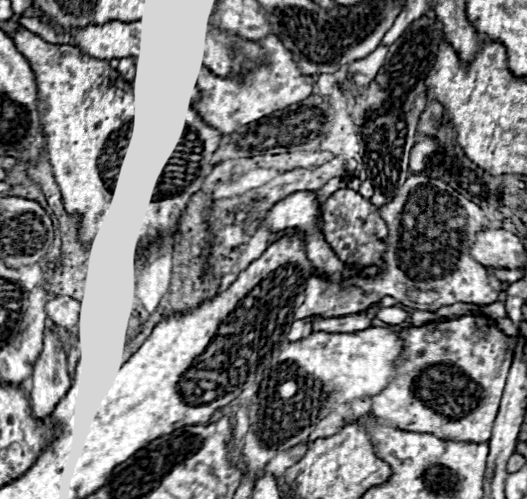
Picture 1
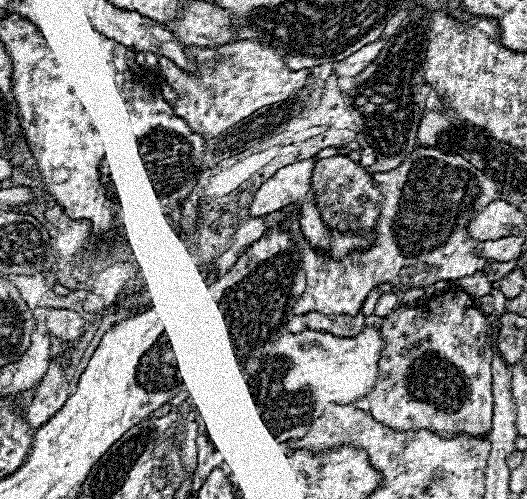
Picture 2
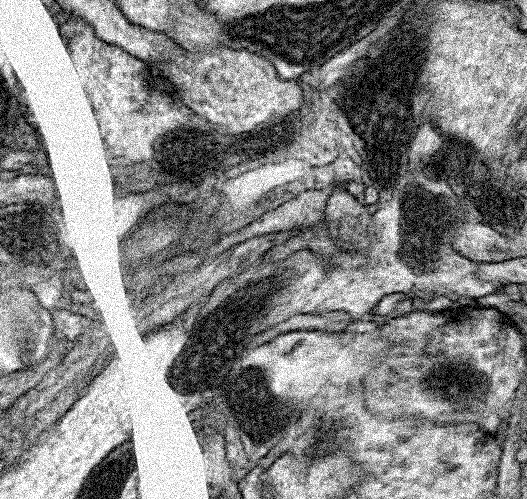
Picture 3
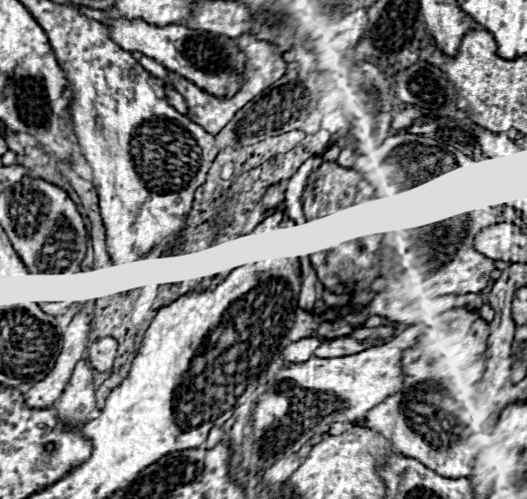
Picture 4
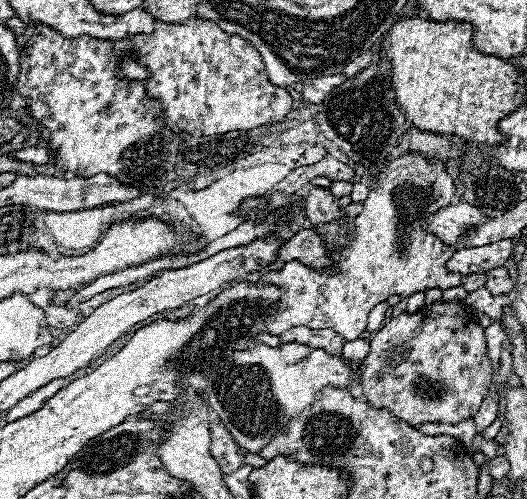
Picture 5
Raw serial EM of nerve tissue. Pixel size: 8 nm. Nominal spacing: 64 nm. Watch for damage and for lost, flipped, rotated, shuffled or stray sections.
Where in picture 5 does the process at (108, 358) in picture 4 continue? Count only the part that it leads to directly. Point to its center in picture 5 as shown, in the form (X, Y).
(59, 317)

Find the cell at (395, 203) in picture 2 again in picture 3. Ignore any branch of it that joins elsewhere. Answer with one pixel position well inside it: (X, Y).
(416, 257)

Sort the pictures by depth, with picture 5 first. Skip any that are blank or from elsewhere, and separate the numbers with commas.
5, 3, 2, 1, 4

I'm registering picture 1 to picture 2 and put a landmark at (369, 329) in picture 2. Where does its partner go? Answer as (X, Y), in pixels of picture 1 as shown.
(375, 332)

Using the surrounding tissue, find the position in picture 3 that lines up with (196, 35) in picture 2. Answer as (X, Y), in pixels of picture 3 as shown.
(202, 46)

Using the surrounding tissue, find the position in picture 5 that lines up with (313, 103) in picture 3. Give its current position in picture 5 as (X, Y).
(300, 111)

